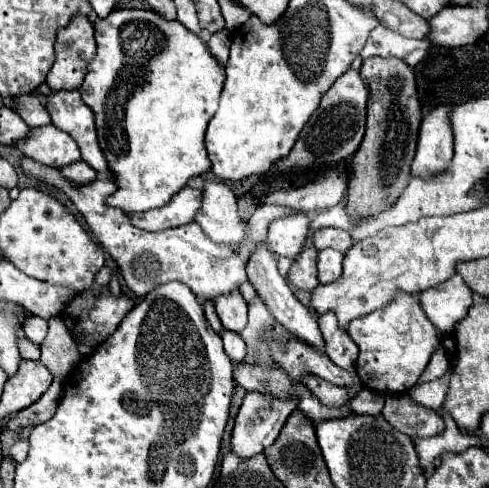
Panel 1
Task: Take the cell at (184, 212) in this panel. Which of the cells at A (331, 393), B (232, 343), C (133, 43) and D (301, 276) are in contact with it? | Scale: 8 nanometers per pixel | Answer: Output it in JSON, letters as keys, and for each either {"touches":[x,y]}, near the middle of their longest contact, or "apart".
{"A":"apart","B":"apart","C":{"touches":[164,204]},"D":"apart"}

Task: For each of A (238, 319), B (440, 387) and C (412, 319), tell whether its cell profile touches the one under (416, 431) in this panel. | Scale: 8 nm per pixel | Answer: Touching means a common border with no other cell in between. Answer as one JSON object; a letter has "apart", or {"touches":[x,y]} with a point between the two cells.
{"A":"apart","B":{"touches":[421,405]},"C":{"touches":[397,393]}}

